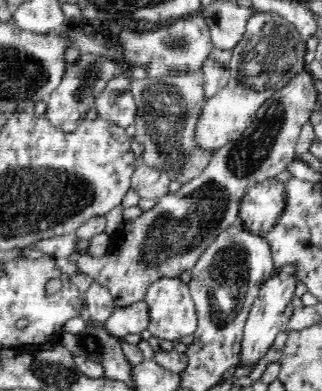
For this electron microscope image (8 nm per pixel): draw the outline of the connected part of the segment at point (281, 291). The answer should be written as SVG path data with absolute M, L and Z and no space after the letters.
M292 265L275 269L270 279L266 279L266 283L260 287L258 297L254 301L253 307L249 312L248 320L245 323L241 349L240 349L240 365L244 368L250 368L251 371L258 364L258 360L264 357L264 354L270 349L276 335L286 327L284 324L284 311L288 304L292 302L295 296L297 285L297 268Z

